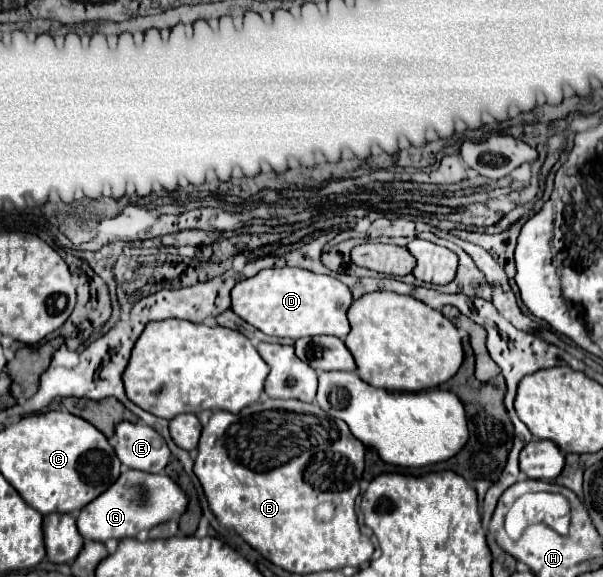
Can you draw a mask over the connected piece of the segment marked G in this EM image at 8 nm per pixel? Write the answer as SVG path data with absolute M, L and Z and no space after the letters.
M125 470L121 478L107 488L95 502L87 504L77 516L77 528L85 540L105 542L109 538L131 538L139 530L149 530L173 516L183 514L187 498L167 474L143 474L139 470Z

